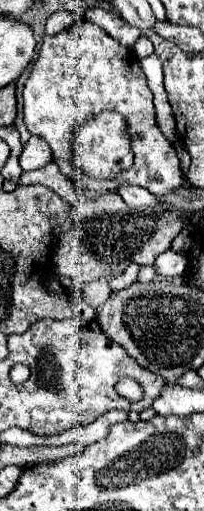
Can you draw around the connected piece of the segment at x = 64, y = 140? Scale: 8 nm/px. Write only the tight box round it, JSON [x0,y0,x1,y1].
[24,21,180,197]

